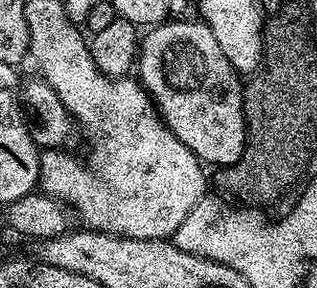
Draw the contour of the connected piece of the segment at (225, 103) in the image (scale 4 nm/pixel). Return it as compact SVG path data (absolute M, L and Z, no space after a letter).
M172 18L165 23L157 24L156 27L149 27L143 33L140 42L138 72L139 68L138 79L140 83L143 84L149 96L154 98L154 103L160 115L164 117L165 126L176 135L178 142L185 144L205 165L211 166L211 164L216 164L215 166L227 166L238 163L242 158L244 147L248 141L248 124L244 121L244 89L242 87L242 80L237 71L232 68L230 62L226 60L225 54L222 54L222 49L218 46L218 41L214 38L214 34L207 24L196 18L194 20L174 20Z

